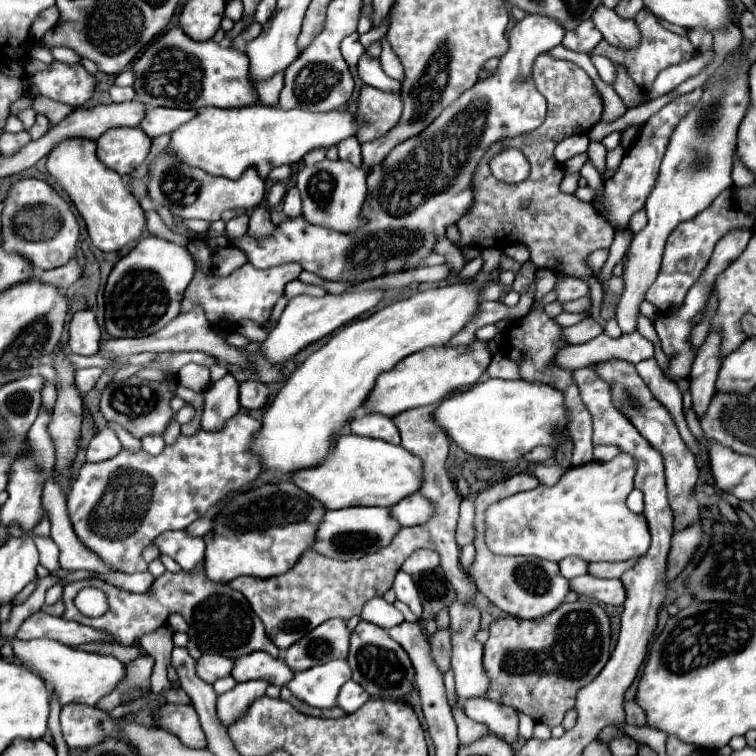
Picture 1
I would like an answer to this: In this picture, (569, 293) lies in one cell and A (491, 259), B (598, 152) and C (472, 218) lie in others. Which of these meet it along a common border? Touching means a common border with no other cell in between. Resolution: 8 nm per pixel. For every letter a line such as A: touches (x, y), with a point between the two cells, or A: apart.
A: apart
B: apart
C: touches (576, 277)

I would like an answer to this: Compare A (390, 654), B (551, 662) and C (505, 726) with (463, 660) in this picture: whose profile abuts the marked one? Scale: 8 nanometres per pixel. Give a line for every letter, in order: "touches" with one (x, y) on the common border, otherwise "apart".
A: apart
B: touches (484, 670)
C: touches (472, 697)

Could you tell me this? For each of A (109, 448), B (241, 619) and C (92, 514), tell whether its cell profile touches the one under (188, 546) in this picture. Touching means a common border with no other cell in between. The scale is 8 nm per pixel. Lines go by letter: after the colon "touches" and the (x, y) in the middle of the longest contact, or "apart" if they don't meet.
A: apart
B: touches (194, 567)
C: touches (167, 530)

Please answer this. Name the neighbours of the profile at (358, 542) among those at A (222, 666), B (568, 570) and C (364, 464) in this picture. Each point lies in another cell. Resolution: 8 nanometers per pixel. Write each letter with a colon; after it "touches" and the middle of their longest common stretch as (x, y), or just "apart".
A: apart
B: apart
C: touches (359, 505)

